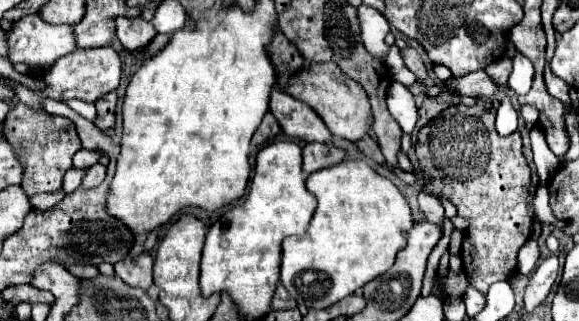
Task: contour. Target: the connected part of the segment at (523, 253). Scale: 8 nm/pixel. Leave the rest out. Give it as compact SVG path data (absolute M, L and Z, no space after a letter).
M537 240L525 242L525 246L519 250L519 272L525 274L525 276L529 276L531 270L533 270L533 266L537 264L539 256L541 256L541 252L539 252Z

